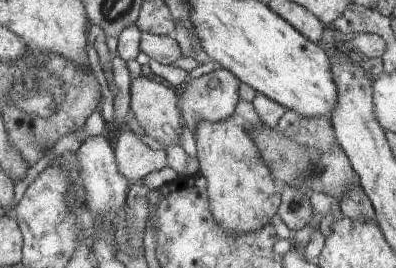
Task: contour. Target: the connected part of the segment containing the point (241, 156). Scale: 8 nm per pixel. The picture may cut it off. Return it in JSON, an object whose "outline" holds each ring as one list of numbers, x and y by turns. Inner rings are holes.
{"outline":[[237,116,219,122,200,120,195,129,199,174,208,182,211,208,217,222,228,234,234,232,242,237,246,232,262,229,278,207,278,193,274,191,270,169,266,169,261,149,256,145,252,134]]}

